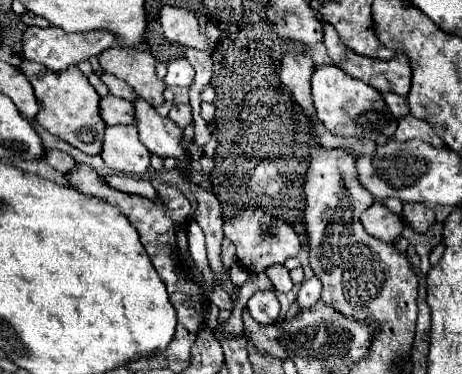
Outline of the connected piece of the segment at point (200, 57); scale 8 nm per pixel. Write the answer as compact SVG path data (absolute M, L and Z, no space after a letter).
M186 49L186 59L196 69L196 81L190 87L190 105L194 111L194 121L198 121L198 119L202 119L202 115L200 115L200 91L212 79L212 57L210 57L210 53L204 53L204 51Z

